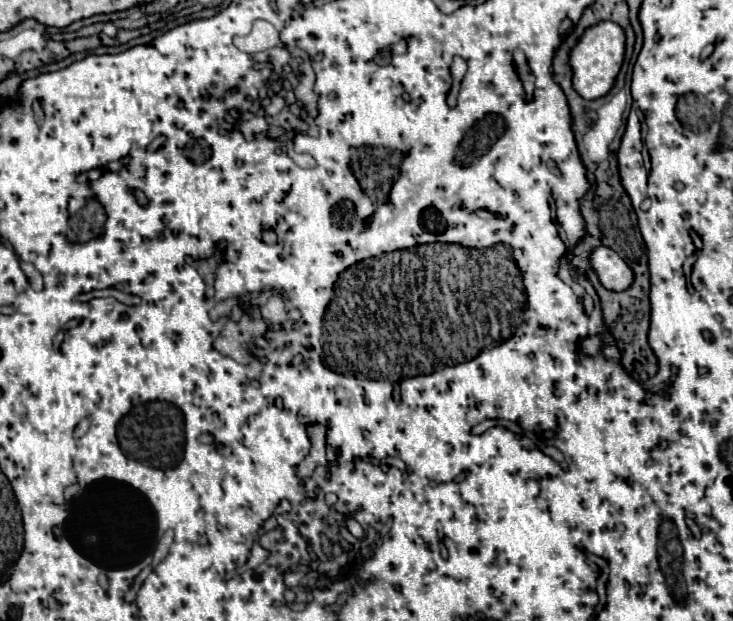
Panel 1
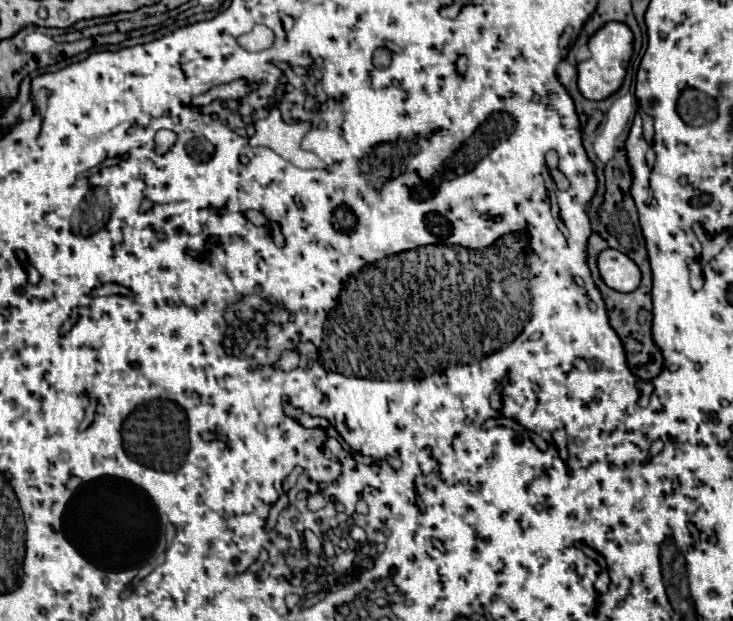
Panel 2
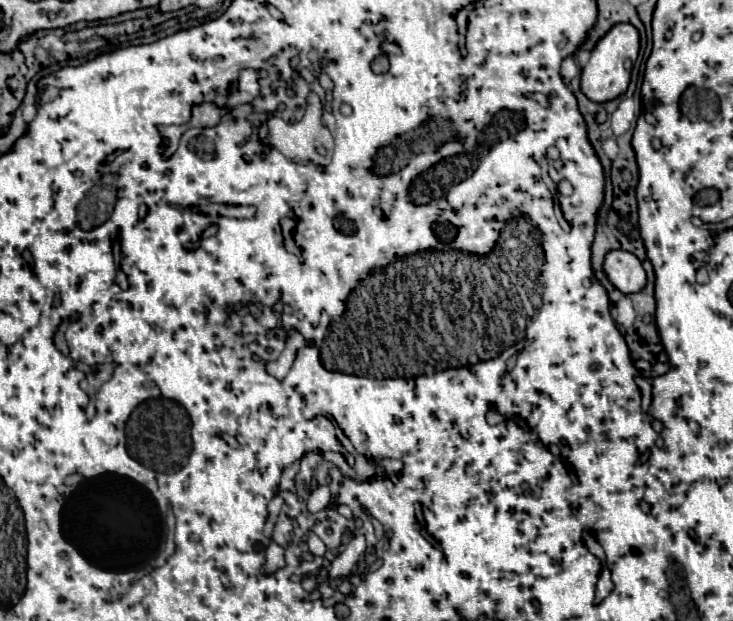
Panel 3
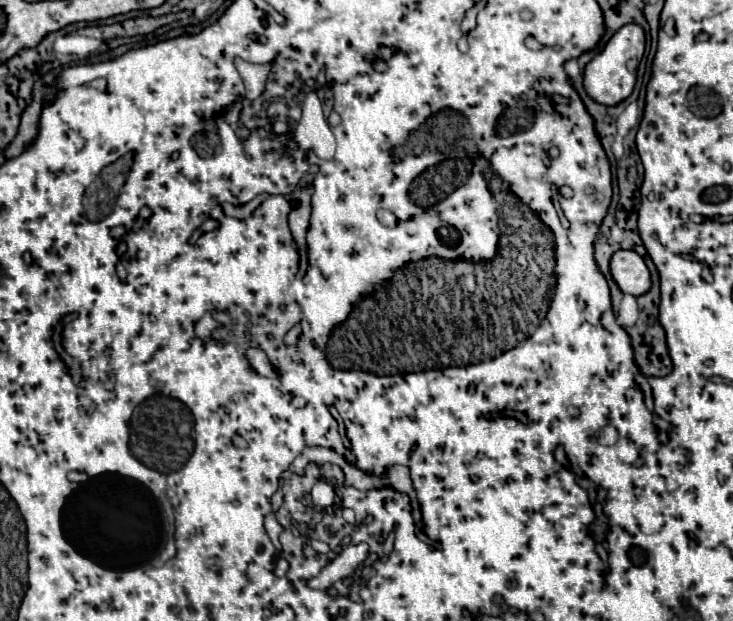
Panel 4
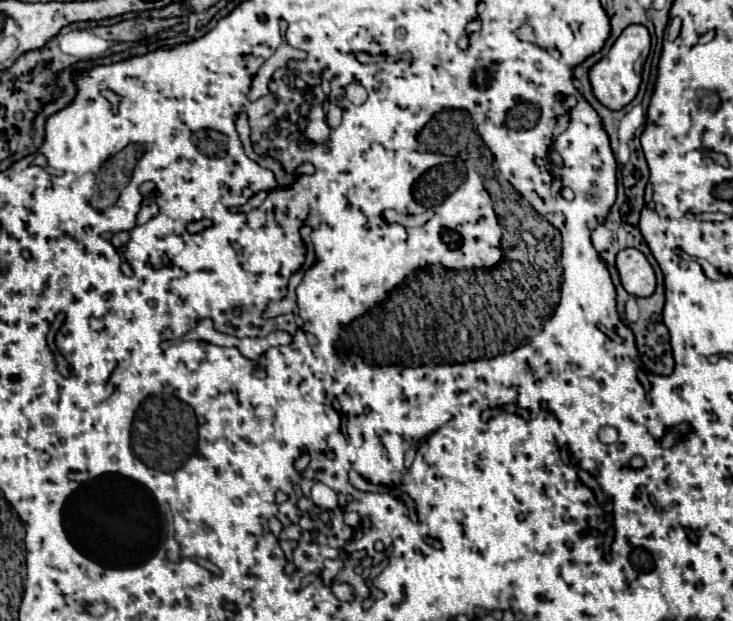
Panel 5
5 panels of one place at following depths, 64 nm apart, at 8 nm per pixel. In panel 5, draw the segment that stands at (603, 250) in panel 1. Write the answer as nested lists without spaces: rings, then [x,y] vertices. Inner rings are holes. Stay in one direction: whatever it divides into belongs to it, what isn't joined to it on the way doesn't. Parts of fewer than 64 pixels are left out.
[[[624,248],[618,252],[616,266],[622,286],[632,296],[652,296],[656,290],[656,274],[646,256],[636,248]]]

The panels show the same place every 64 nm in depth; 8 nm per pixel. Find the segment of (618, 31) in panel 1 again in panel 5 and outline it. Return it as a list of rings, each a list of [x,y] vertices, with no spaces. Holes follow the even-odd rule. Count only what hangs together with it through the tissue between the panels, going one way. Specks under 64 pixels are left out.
[[[632,24],[628,26],[620,38],[614,42],[612,50],[608,52],[606,58],[602,58],[592,70],[590,70],[590,82],[592,82],[592,90],[596,94],[596,98],[610,110],[622,110],[626,104],[630,104],[638,90],[640,90],[640,82],[642,78],[634,72],[634,62],[640,58],[640,54],[650,48],[650,32],[646,26],[638,26]]]

